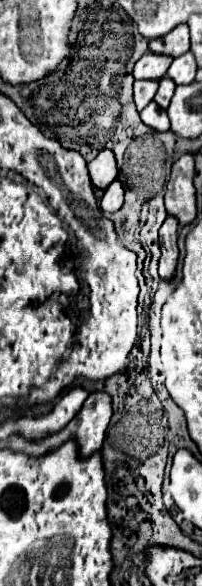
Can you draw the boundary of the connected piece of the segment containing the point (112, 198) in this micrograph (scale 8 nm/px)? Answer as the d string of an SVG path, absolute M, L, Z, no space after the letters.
M116 179L116 181L112 181L112 183L106 187L106 193L104 193L102 201L100 201L100 207L102 207L106 213L114 213L114 211L118 211L118 209L122 207L122 203L124 203L124 187L122 187L122 183Z

